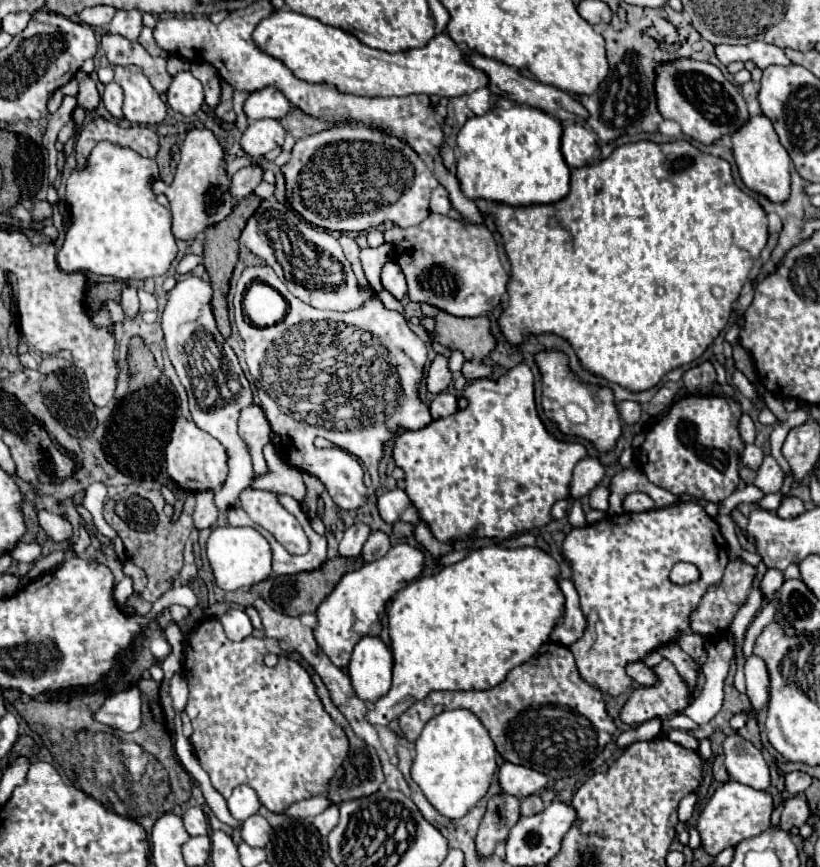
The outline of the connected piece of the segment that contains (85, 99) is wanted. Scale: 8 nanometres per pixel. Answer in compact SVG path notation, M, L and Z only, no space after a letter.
M78 71L76 73L76 79L80 83L80 95L78 95L78 105L82 105L84 109L96 109L98 101L100 101L100 95L96 91L96 85L94 81L90 79L90 75L86 75L84 71Z

